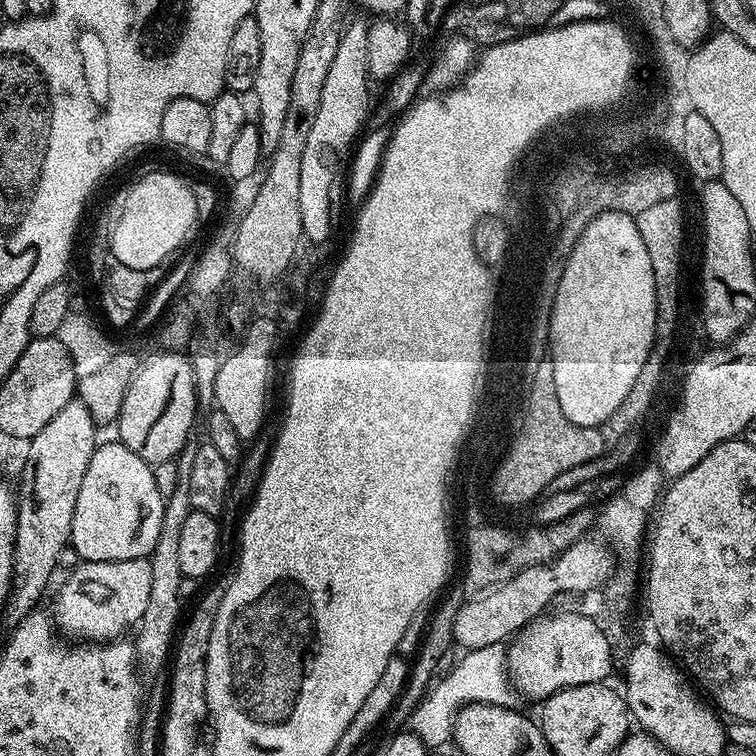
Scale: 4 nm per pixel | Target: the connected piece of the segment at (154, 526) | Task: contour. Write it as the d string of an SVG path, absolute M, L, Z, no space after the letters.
M119 442L101 443L86 466L86 478L78 490L78 502L74 506L72 539L70 545L84 562L99 560L143 560L151 556L158 542L158 530L162 530L162 510L165 497L158 490L152 473L153 465L146 463L134 450Z

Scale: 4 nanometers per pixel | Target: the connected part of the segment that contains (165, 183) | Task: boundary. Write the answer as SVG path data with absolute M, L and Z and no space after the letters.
M148 172L141 180L124 188L112 200L112 209L106 215L109 226L109 246L111 259L122 262L122 266L130 266L134 270L150 270L154 266L165 263L175 248L184 244L184 239L197 227L195 200L191 193L189 181L172 172Z

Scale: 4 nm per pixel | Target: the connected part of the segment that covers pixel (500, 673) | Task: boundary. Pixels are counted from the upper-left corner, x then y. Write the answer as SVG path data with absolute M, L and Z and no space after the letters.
M501 644L469 649L464 658L439 682L439 680L425 693L425 697L416 707L409 727L413 735L419 737L425 747L435 750L452 740L453 722L457 713L467 704L492 704L511 707L516 694L507 671L507 649Z

